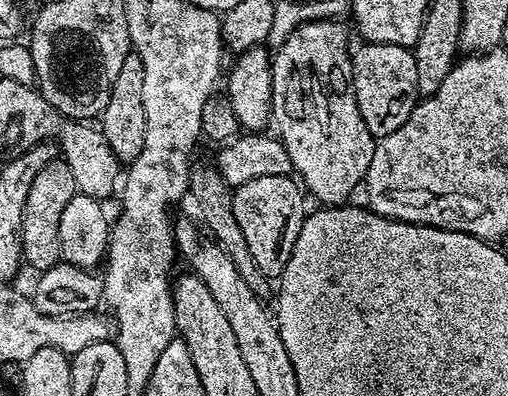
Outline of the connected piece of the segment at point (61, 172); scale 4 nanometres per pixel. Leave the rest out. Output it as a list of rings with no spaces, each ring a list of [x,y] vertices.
[[[55,160],[45,165],[38,176],[34,177],[26,196],[26,208],[22,216],[22,232],[20,233],[20,249],[25,263],[28,262],[36,272],[49,270],[61,261],[60,241],[58,240],[58,224],[62,224],[62,211],[70,204],[78,191],[70,168],[63,160]]]

